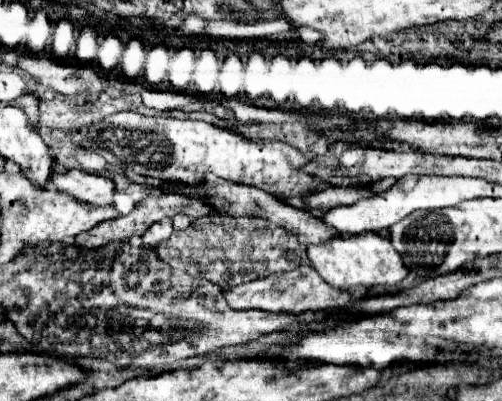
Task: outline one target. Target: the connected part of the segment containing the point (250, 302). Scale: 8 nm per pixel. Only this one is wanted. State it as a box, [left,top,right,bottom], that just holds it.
[224,266,356,314]

